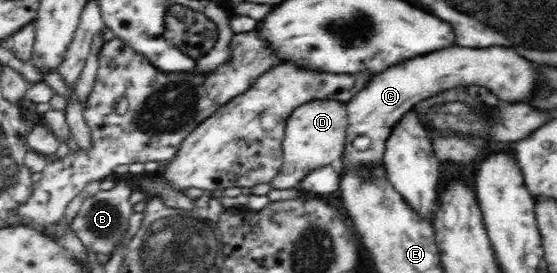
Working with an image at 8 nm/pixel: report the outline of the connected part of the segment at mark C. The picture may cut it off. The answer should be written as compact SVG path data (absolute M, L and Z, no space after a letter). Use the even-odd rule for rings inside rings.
M453 46L449 50L439 50L439 52L421 56L421 58L413 58L409 62L403 62L401 66L390 66L373 76L365 88L357 91L357 94L346 104L348 125L344 153L340 158L338 172L343 174L345 168L353 170L353 168L359 168L365 164L383 164L385 140L389 138L394 124L401 121L407 111L414 108L417 102L425 100L429 96L435 96L441 91L456 86L468 87L469 84L485 86L499 99L523 103L529 96L533 96L531 92L535 92L533 88L539 86L541 80L529 60L517 56L515 50L503 48L503 46L481 48L481 50ZM359 136L369 138L371 144L367 150L359 151L353 148L353 142Z

